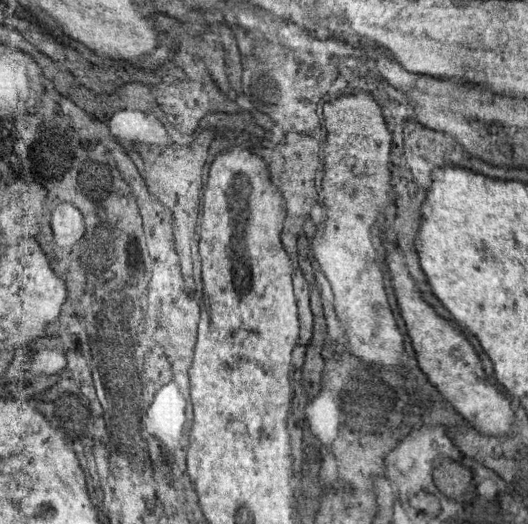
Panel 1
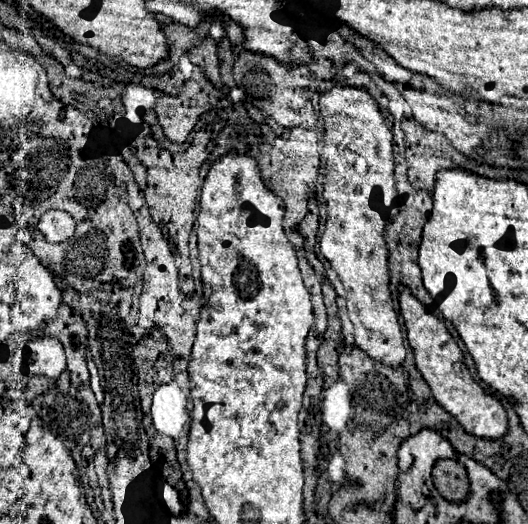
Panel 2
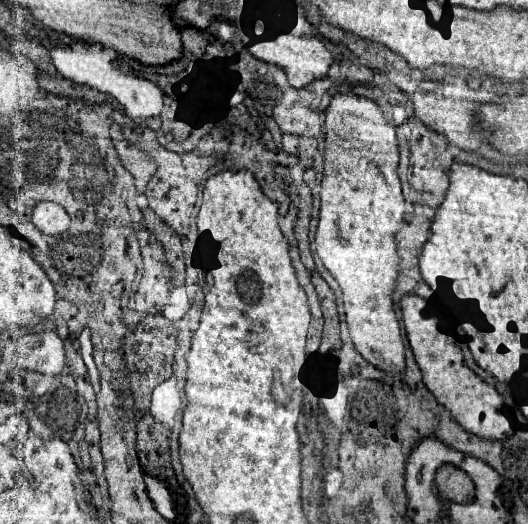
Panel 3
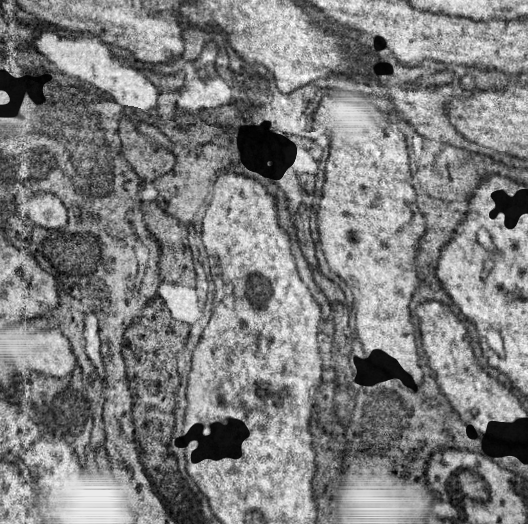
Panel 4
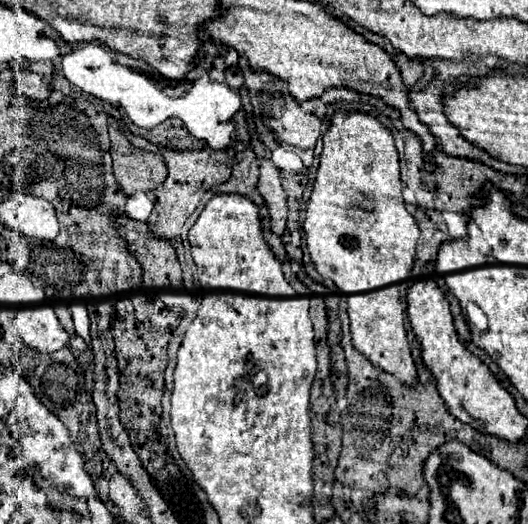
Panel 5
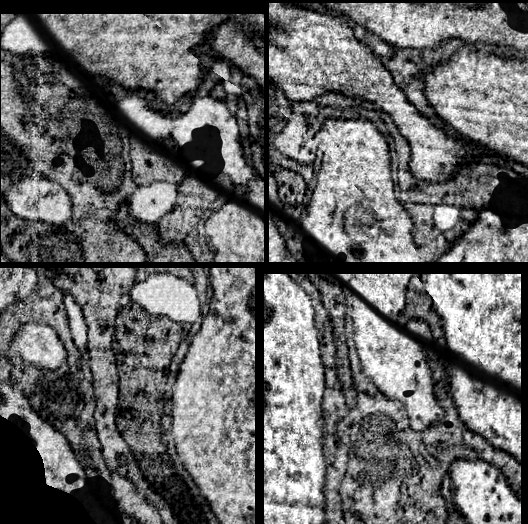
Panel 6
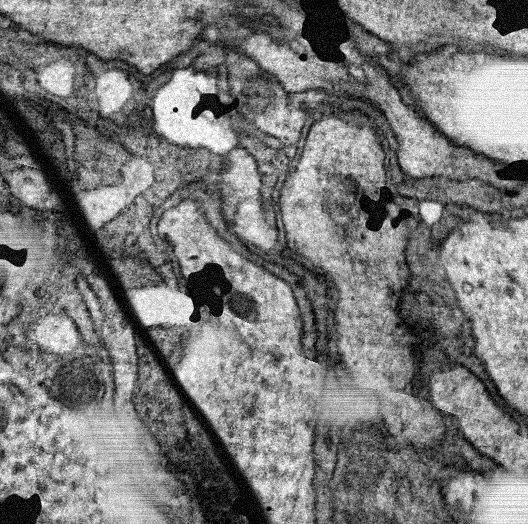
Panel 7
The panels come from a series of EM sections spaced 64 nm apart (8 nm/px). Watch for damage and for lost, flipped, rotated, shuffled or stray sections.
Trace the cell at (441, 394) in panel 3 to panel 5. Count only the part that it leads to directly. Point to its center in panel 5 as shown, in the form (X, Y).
(475, 396)

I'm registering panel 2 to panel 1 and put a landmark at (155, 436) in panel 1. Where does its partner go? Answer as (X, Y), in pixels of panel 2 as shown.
(156, 438)

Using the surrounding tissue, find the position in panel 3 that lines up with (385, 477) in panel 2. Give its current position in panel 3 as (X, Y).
(384, 482)

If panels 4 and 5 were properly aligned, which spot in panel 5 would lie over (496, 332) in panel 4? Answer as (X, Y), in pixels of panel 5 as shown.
(480, 313)

